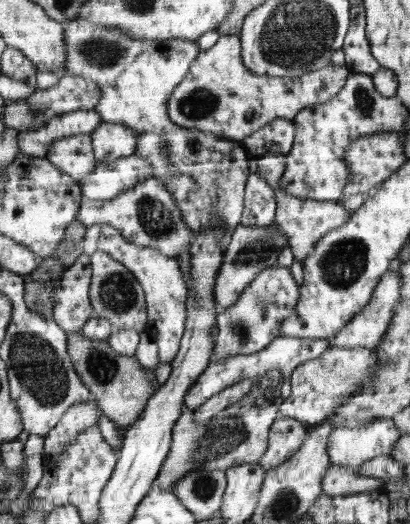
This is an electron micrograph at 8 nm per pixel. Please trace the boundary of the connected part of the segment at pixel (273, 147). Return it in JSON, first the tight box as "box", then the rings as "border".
{"box":[241,118,294,158],"border":[[[277,118],[263,129],[257,130],[241,142],[249,156],[261,158],[263,155],[286,156],[294,144],[294,122]]]}

